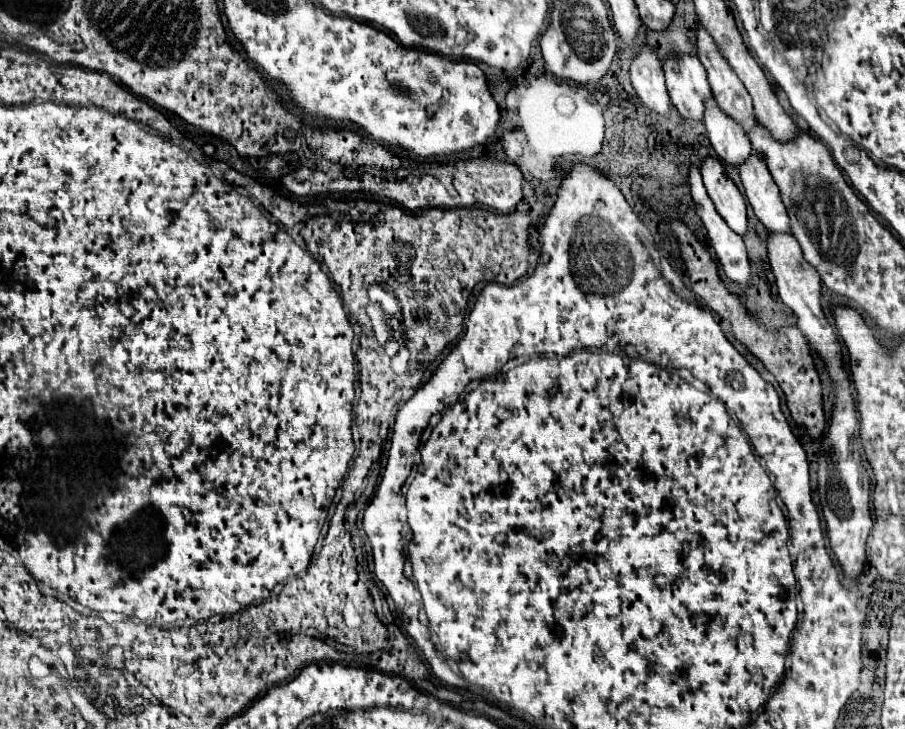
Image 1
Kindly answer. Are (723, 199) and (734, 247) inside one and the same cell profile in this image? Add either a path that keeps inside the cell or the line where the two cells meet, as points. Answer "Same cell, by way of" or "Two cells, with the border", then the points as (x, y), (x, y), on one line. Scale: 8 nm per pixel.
Two cells, with the border (701, 168), (704, 187), (710, 199), (712, 199), (716, 211), (722, 216), (726, 225), (743, 238)

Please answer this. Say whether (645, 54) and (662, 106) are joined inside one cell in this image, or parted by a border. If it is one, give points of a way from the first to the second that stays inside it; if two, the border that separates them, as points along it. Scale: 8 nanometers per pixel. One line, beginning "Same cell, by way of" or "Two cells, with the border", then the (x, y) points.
Same cell, by way of (654, 77)

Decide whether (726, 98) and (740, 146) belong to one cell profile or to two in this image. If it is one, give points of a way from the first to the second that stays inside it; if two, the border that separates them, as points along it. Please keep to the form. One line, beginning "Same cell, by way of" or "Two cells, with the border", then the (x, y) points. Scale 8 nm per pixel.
Two cells, with the border (713, 101), (715, 101), (718, 104), (718, 107), (723, 111), (723, 114), (726, 114), (728, 117), (731, 117), (747, 134)

